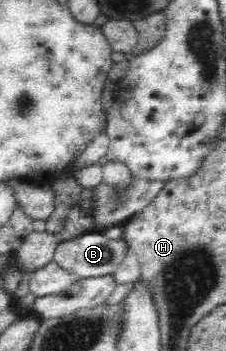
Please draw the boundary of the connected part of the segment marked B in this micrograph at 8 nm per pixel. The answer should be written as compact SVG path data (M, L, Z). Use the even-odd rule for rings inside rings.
M103 230L87 231L71 241L59 242L53 261L72 275L73 281L112 274L126 249L125 240L111 240Z

